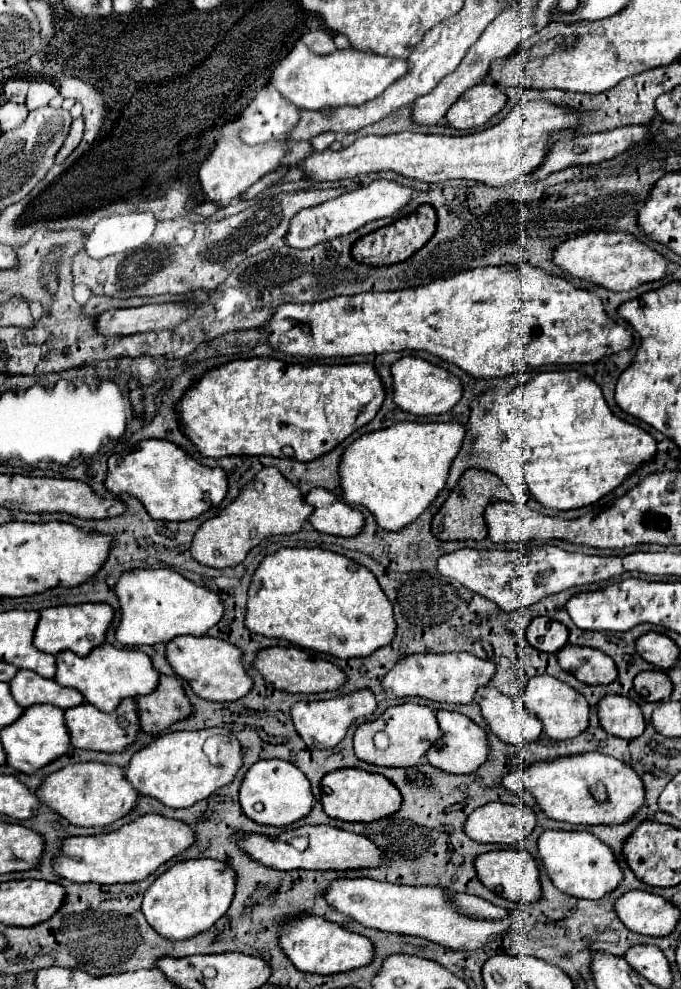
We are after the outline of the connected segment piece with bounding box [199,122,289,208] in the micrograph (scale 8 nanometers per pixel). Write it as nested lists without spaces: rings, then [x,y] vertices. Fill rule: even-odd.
[[[229,122],[221,128],[221,138],[217,140],[211,156],[201,164],[199,170],[199,182],[205,192],[205,196],[215,202],[219,208],[229,206],[231,200],[241,198],[245,190],[255,184],[259,178],[265,174],[273,172],[279,166],[279,160],[287,154],[289,146],[285,140],[273,140],[267,144],[257,144],[257,146],[247,146],[239,140],[235,132],[235,122]]]

